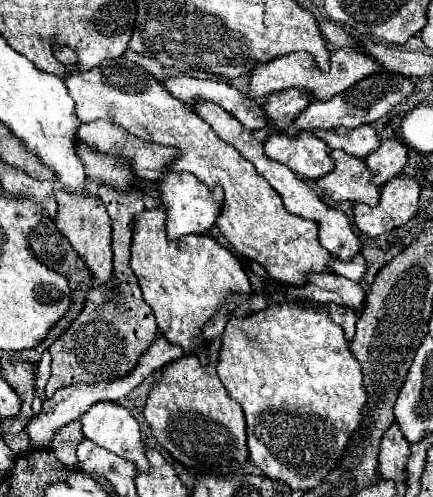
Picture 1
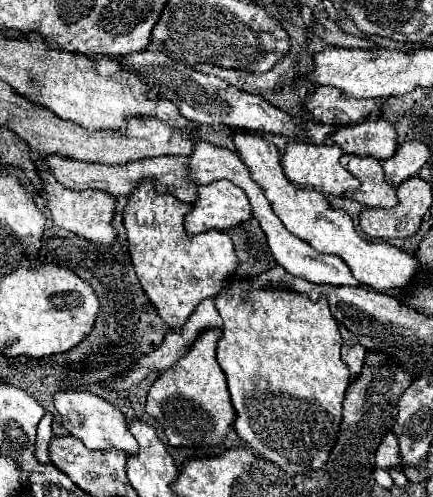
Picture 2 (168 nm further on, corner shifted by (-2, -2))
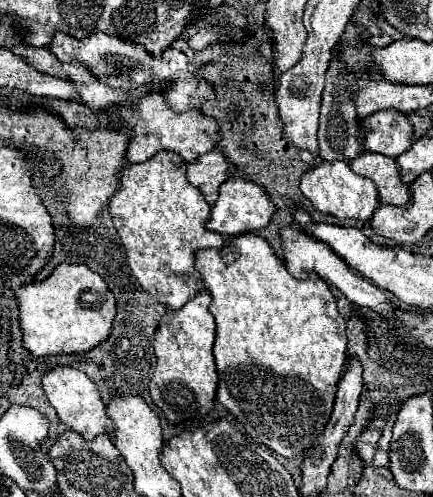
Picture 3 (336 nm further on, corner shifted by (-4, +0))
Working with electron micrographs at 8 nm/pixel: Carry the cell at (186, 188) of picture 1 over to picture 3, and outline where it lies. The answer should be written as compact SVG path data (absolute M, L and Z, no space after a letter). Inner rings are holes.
M229 178L221 184L219 198L211 208L211 216L205 222L205 228L219 232L223 236L233 236L233 234L237 236L237 234L265 228L269 224L273 212L275 212L275 206L269 202L269 196L265 194L265 190L261 186L257 186L255 182L251 182L247 178Z

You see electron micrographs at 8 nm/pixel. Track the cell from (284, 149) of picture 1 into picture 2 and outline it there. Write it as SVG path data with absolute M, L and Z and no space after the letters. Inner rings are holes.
M289 142L285 148L285 154L281 156L281 166L285 170L285 176L297 184L297 186L305 186L305 188L313 188L317 192L323 194L331 194L337 198L345 198L347 192L357 190L361 184L355 176L351 176L339 162L339 158L343 156L343 150L335 144L335 146L317 146L317 144L299 144L299 142Z

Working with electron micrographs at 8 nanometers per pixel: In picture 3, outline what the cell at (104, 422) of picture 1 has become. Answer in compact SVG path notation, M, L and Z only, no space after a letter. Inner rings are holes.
M55 366L53 370L49 370L43 376L43 390L45 390L45 396L49 398L49 402L53 404L53 408L57 410L59 420L65 426L69 426L71 430L79 432L85 440L97 438L99 434L113 434L115 432L115 424L107 416L107 408L101 400L99 388L85 372L69 368L69 366Z

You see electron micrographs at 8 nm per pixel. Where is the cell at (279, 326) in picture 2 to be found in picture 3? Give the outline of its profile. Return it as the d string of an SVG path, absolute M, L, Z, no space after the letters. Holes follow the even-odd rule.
M241 234L221 250L205 248L195 256L195 268L201 272L213 298L209 310L217 322L217 338L213 346L219 370L217 402L245 426L255 442L269 446L287 460L301 458L327 424L337 394L335 384L339 382L347 360L345 322L337 312L327 282L317 274L311 274L307 280L295 280L267 240L255 234Z

